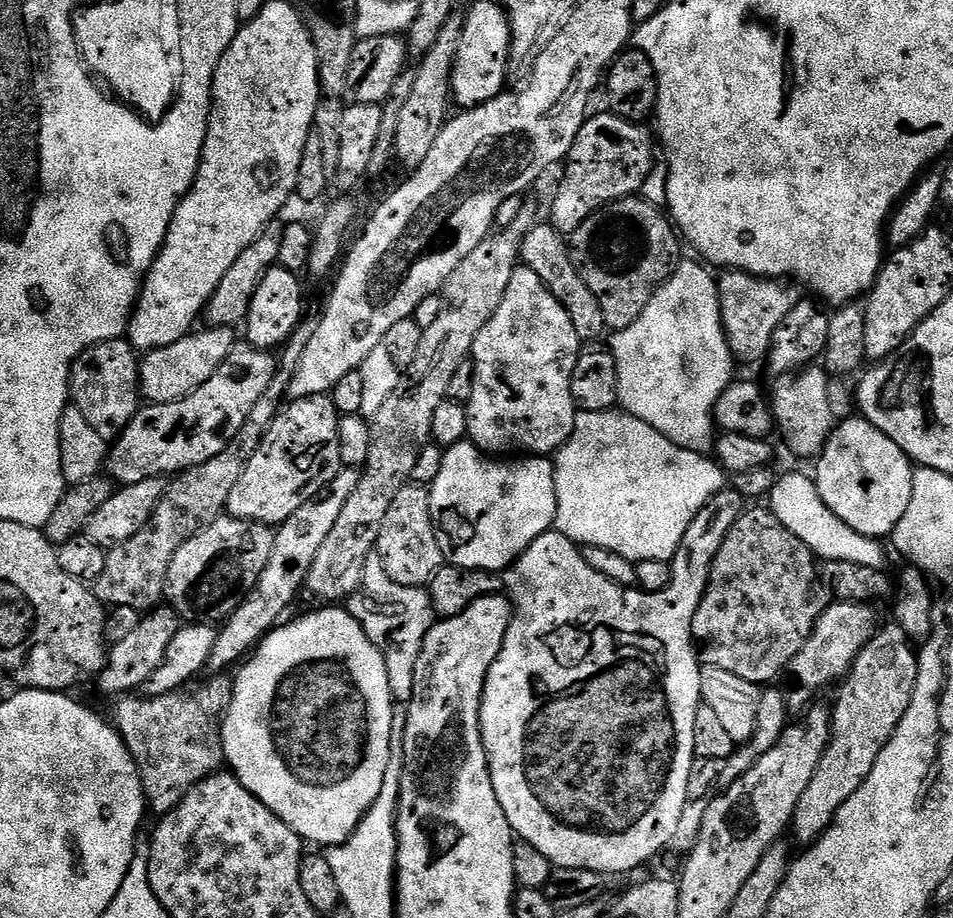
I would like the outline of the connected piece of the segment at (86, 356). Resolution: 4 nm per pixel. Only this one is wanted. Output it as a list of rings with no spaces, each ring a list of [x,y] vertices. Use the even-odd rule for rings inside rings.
[[[120,337],[88,348],[72,364],[70,396],[73,405],[104,440],[114,442],[119,438],[141,407],[139,361],[131,341]]]

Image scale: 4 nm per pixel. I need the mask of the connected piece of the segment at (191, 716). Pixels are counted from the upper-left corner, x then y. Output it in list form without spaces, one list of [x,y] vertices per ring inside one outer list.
[[[228,674],[211,678],[201,688],[167,692],[164,696],[128,694],[115,701],[114,727],[136,759],[146,804],[151,811],[153,808],[159,814],[172,812],[199,780],[219,773],[225,763],[220,729],[232,701],[234,680]]]

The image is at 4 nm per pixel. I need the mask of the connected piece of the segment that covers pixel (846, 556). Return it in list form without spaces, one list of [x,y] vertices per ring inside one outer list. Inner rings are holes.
[[[800,472],[794,476],[794,488],[771,489],[774,511],[777,520],[786,526],[795,537],[811,549],[814,556],[821,561],[846,561],[857,566],[872,567],[877,570],[885,567],[884,550],[875,537],[858,534],[836,514],[834,514],[823,499],[820,498],[819,485],[811,475]]]

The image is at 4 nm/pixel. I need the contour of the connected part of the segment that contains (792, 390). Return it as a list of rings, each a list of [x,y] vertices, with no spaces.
[[[809,366],[795,374],[788,374],[777,386],[776,390],[770,394],[772,414],[777,421],[784,420],[784,425],[779,425],[778,432],[781,432],[783,440],[789,450],[800,458],[817,459],[823,452],[828,439],[832,434],[834,419],[832,420],[832,392],[828,389],[829,373],[820,366]]]

